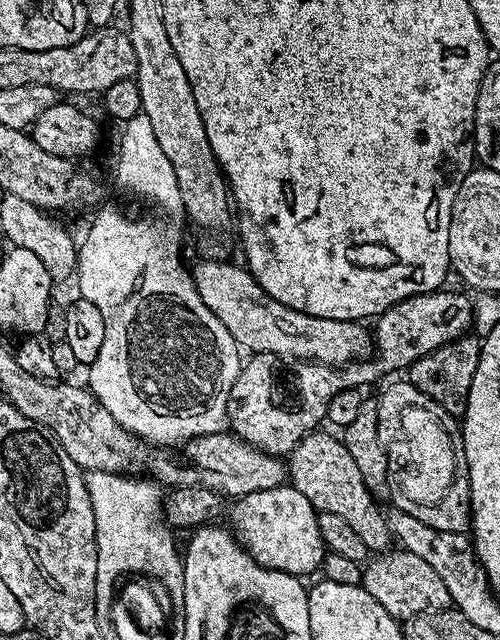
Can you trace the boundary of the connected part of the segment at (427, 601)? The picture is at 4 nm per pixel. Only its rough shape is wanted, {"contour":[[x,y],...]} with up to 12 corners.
{"contour":[[404,550],[374,555],[363,586],[399,622],[444,612],[447,586]]}

